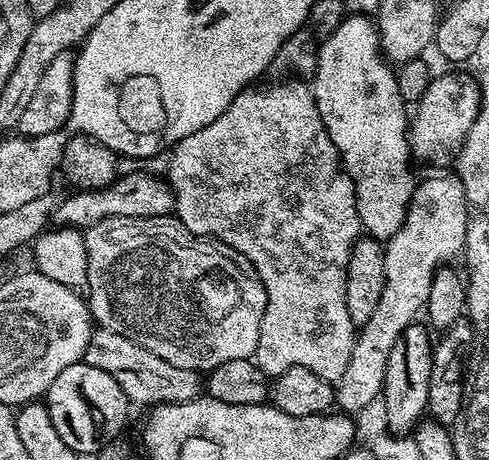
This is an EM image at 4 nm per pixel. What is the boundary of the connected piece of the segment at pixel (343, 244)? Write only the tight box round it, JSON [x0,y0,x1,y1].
[165,80,361,384]

